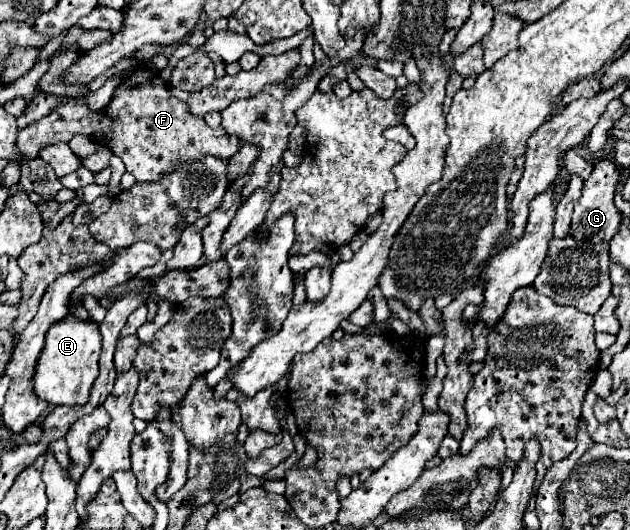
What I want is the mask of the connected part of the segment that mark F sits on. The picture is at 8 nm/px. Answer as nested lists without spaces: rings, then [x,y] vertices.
[[[75,45],[67,47],[63,53],[55,55],[49,61],[47,73],[39,79],[41,91],[51,93],[57,99],[65,97],[67,101],[65,103],[59,101],[57,107],[47,117],[19,131],[17,147],[27,159],[35,159],[41,147],[47,147],[53,143],[69,143],[73,135],[87,135],[95,143],[109,147],[111,153],[117,155],[125,163],[127,171],[137,181],[145,183],[145,181],[159,181],[167,171],[175,169],[175,163],[179,159],[197,161],[203,155],[229,159],[239,151],[239,139],[235,139],[233,135],[227,135],[223,127],[211,129],[203,121],[203,117],[191,115],[187,103],[173,97],[167,83],[161,79],[161,75],[147,67],[137,67],[131,75],[127,75],[113,91],[111,103],[105,109],[91,111],[85,105],[89,87],[83,87],[83,85],[67,87],[67,83],[61,81],[67,67],[71,67],[71,63],[75,63],[79,55],[83,55],[79,47]]]

